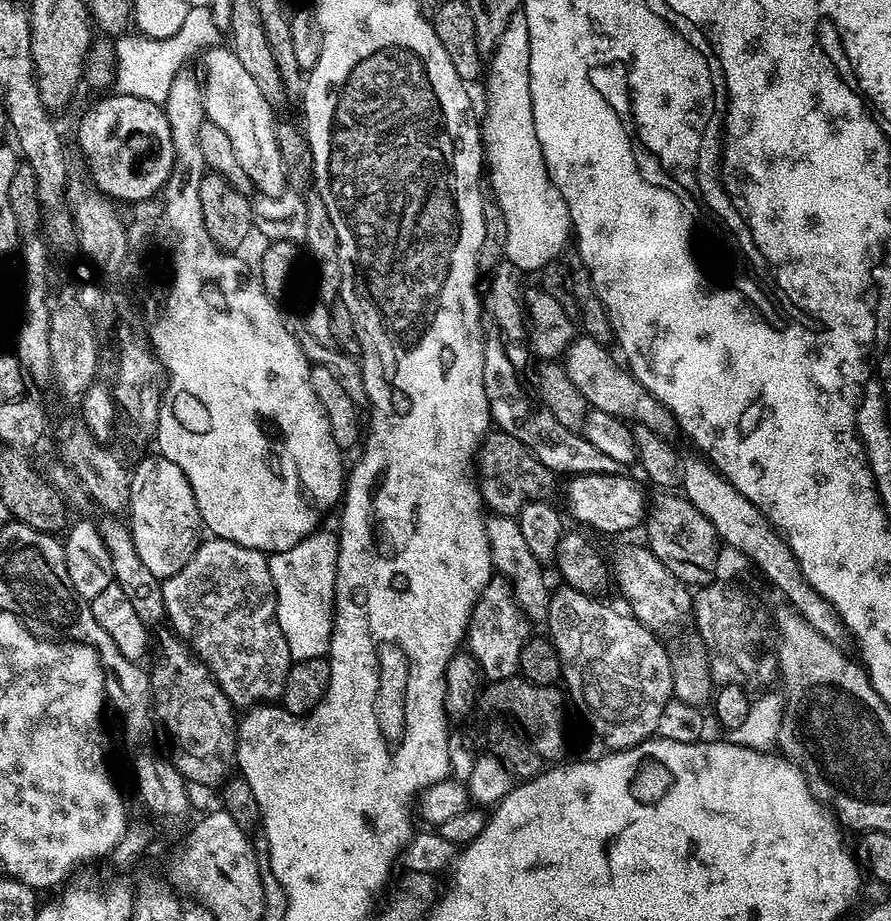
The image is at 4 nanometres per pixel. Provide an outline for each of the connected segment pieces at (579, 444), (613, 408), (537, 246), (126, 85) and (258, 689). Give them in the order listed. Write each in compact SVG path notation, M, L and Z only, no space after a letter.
M498 394L488 403L488 408L495 427L524 444L536 456L538 462L548 467L553 474L593 472L615 476L621 471L622 465L614 462L614 458L602 454L602 450L596 449L595 446L590 446L590 442L586 442L586 438L579 431L562 426L562 422L558 422L558 418L554 418L548 408L540 406L537 407L538 410L530 410L529 404L526 396L518 398L518 394Z
M580 334L572 341L572 345L566 349L562 357L562 363L570 382L578 386L578 394L586 398L589 408L597 408L606 414L614 414L618 419L650 426L650 430L660 433L661 436L671 437L673 428L677 427L675 416L669 412L668 407L658 398L645 390L643 384L636 381L627 367L618 365L612 361L612 356L603 343L594 338Z
M518 11L512 15L510 22L506 26L506 30L502 34L502 38L498 38L498 46L486 64L486 80L488 76L488 109L484 112L484 124L482 123L482 143L484 146L484 159L486 161L486 176L492 182L492 192L494 195L494 203L502 210L502 215L506 217L506 246L505 257L514 262L521 272L541 271L546 265L553 263L559 256L557 256L564 248L564 243L569 243L570 233L572 232L572 219L568 213L566 202L562 198L562 194L558 190L558 186L550 178L548 167L546 166L546 158L542 158L542 146L538 146L538 134L534 134L534 110L530 102L530 34L526 26L526 18L523 11Z
M194 4L180 30L168 39L152 39L139 32L123 33L115 39L116 70L113 91L120 96L146 98L163 105L170 94L174 78L187 64L186 60L197 56L223 41L223 33L214 23L213 12L206 4Z
M205 539L196 553L173 576L162 583L166 620L174 632L187 641L203 660L213 679L233 705L254 706L259 702L276 702L283 697L286 674L292 669L290 647L276 617L276 591L270 578L268 556L263 552L238 546L229 540Z

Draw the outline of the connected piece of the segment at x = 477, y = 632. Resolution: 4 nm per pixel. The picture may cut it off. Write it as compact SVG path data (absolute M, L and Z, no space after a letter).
M496 574L479 592L476 605L470 614L466 648L476 660L479 671L489 681L505 680L517 675L520 670L522 646L530 638L530 621L520 607L516 605L516 595L512 584L506 577Z

